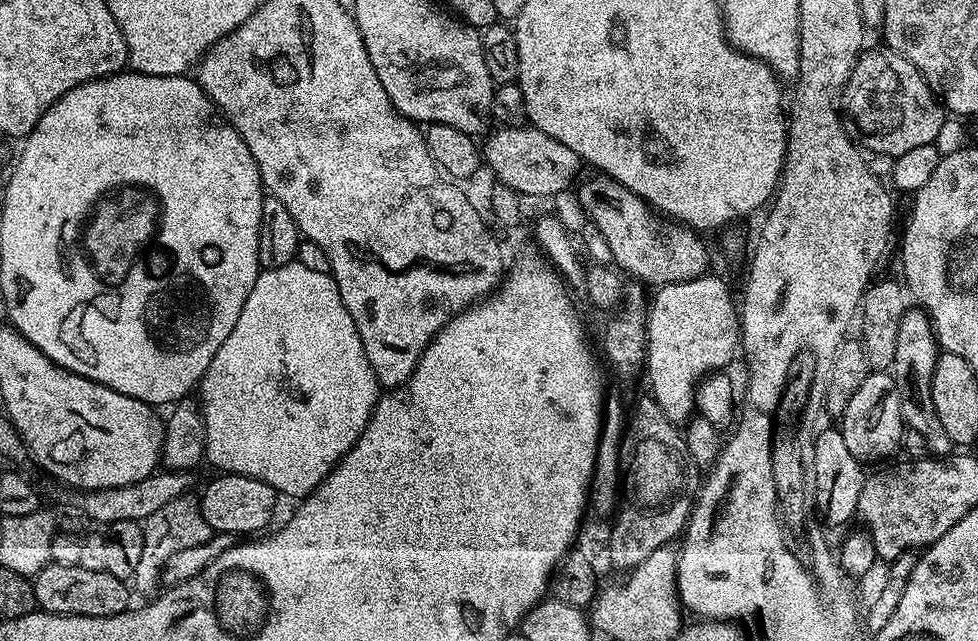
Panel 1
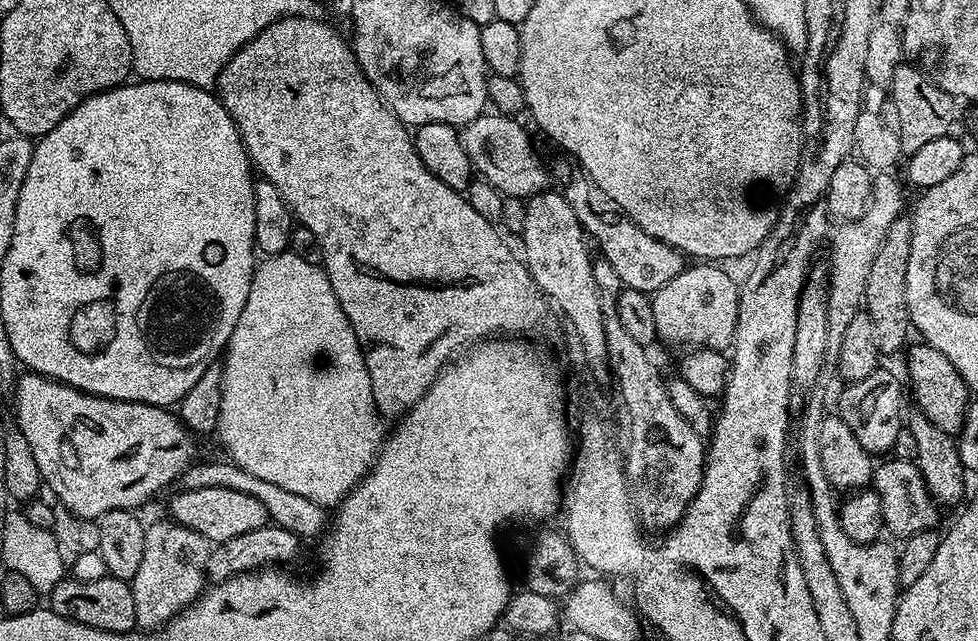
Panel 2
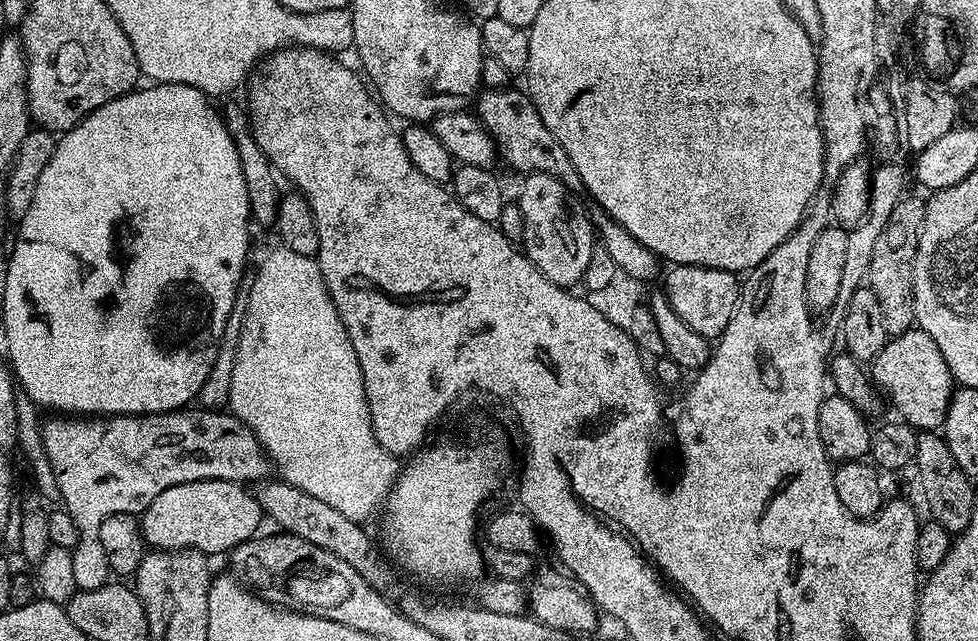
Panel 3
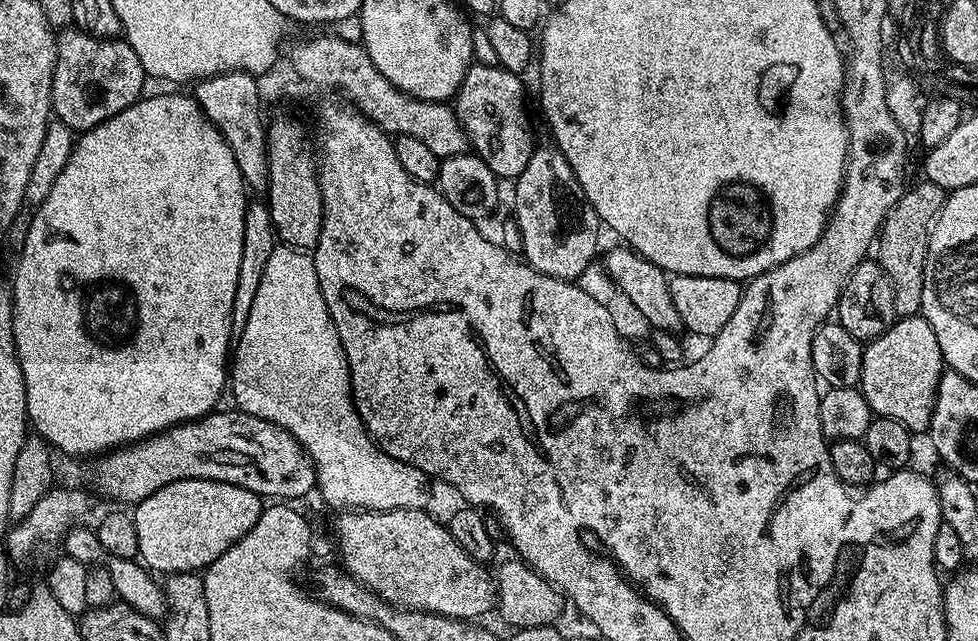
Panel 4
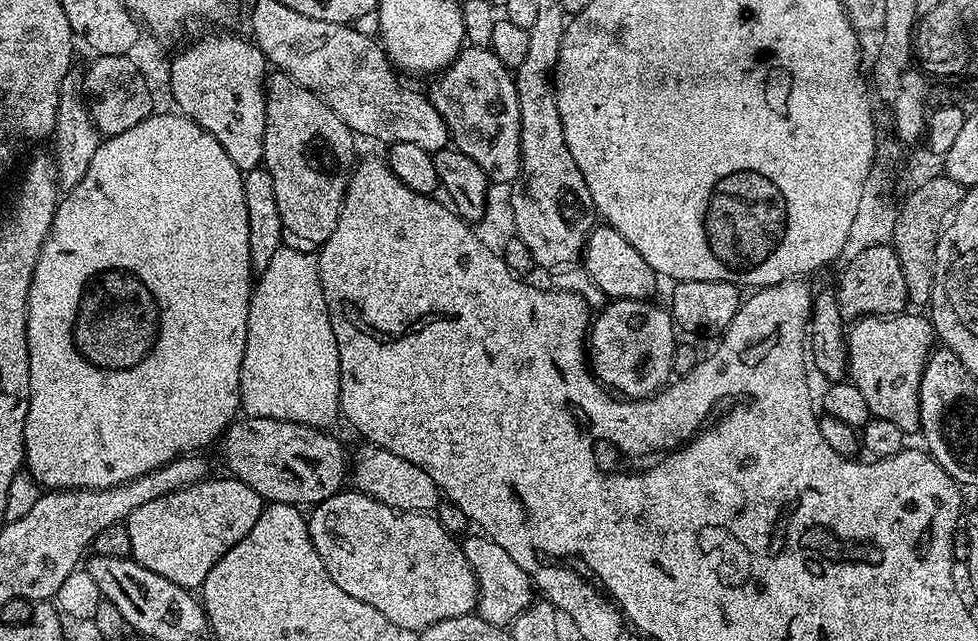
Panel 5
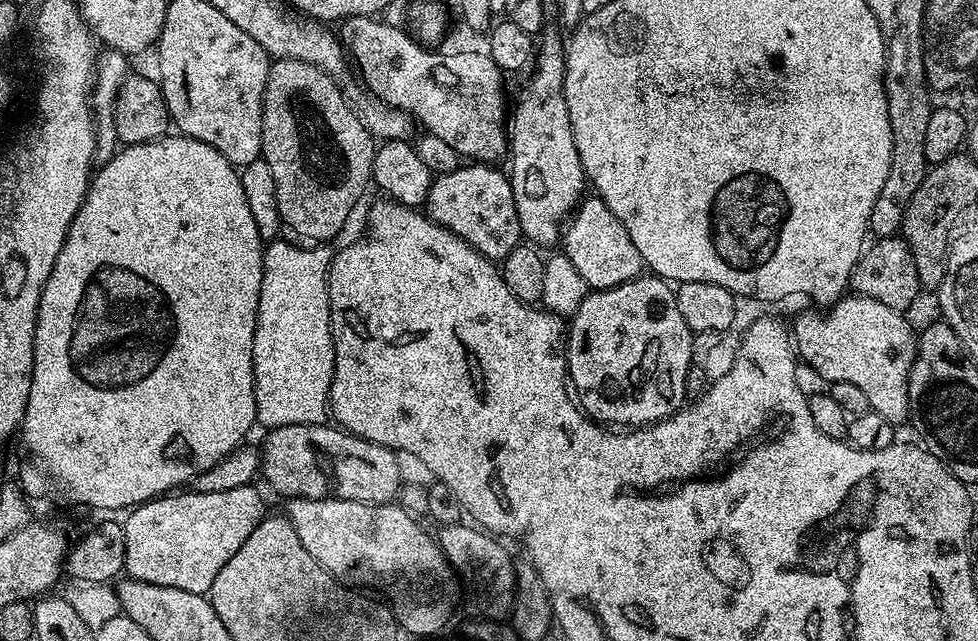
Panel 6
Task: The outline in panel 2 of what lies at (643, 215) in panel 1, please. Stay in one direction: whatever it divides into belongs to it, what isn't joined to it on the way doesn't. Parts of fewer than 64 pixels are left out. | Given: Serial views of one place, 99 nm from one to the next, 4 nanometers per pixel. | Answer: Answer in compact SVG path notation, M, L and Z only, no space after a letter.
M587 178L572 180L562 188L562 195L574 210L585 233L592 240L596 239L596 244L600 247L599 255L610 262L610 266L614 266L624 288L651 294L666 286L670 278L674 278L685 268L686 260L682 253L666 242L646 234L646 230L639 228L629 216L624 215L623 210L610 198L610 194L606 194L606 190L599 188L594 181Z

